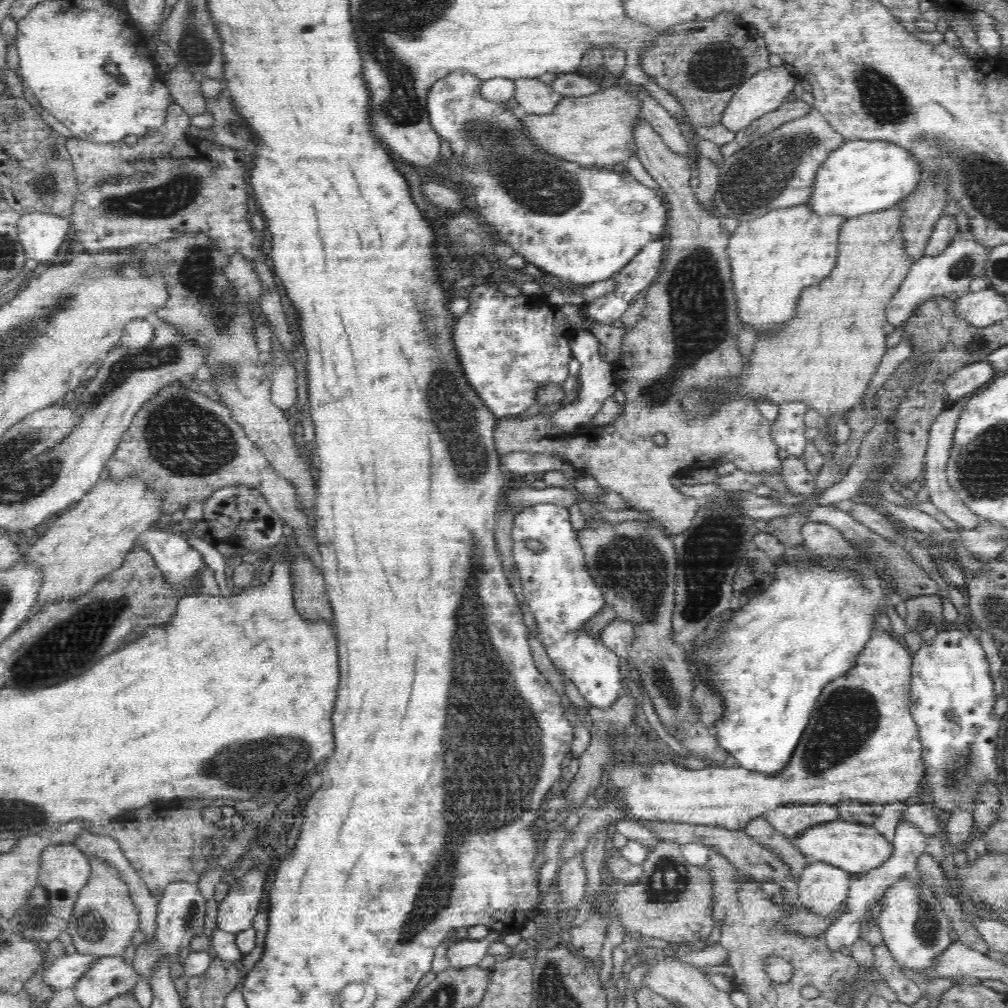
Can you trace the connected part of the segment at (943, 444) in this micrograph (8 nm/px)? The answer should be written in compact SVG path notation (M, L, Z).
M963 399L955 403L950 403L948 408L945 409L941 415L937 417L934 424L932 424L925 452L925 468L923 469L923 474L925 485L928 487L929 500L932 504L934 504L940 512L944 512L948 518L956 522L959 528L975 529L983 521L983 518L972 512L972 510L960 500L958 493L952 489L946 478L946 462L948 458L950 458L950 448L952 440L954 440L954 428L958 426L959 417L962 415L963 409Z

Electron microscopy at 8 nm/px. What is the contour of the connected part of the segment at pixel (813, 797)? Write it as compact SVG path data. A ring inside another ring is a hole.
M876 631L870 637L870 640L866 642L866 646L864 646L862 652L854 658L854 666L846 674L834 678L834 680L831 680L822 688L821 695L813 707L806 730L797 744L792 758L790 758L789 764L786 764L785 770L778 772L777 775L763 775L762 773L750 771L739 766L733 768L705 767L702 770L690 770L687 765L680 768L680 766L672 763L638 764L634 762L634 764L627 764L620 762L614 765L613 768L610 768L610 770L606 770L605 779L600 791L606 791L607 787L616 789L616 794L612 794L612 796L618 798L618 802L625 809L625 817L632 820L671 821L705 826L720 826L729 830L744 830L752 820L762 817L767 811L781 807L786 803L820 802L835 806L837 803L844 801L858 801L862 804L870 803L883 806L889 803L906 802L909 798L919 794L923 776L922 743L920 743L918 736L918 725L914 723L912 713L910 713L910 704L912 704L912 699L910 699L910 651L907 645L893 633Z

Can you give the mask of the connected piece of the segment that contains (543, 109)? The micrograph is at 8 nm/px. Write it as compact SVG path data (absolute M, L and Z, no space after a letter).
M538 77L514 80L513 102L530 115L546 115L563 99L549 84L540 82Z

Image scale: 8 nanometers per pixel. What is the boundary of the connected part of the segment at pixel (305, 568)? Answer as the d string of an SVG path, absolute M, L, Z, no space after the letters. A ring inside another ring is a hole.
M298 558L292 572L296 578L292 584L292 588L296 588L292 591L292 598L300 615L309 620L326 620L333 624L333 610L320 569L316 570L316 566L308 562L307 558Z

